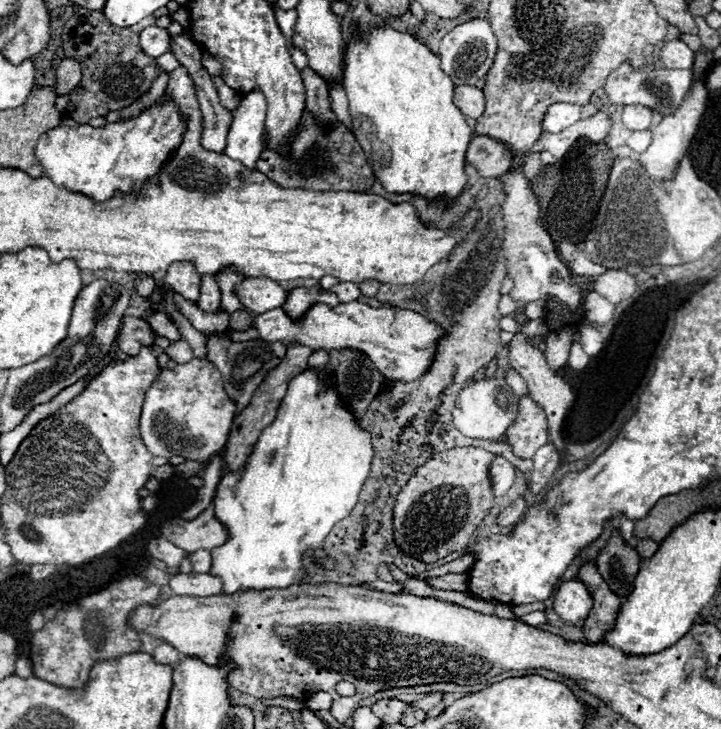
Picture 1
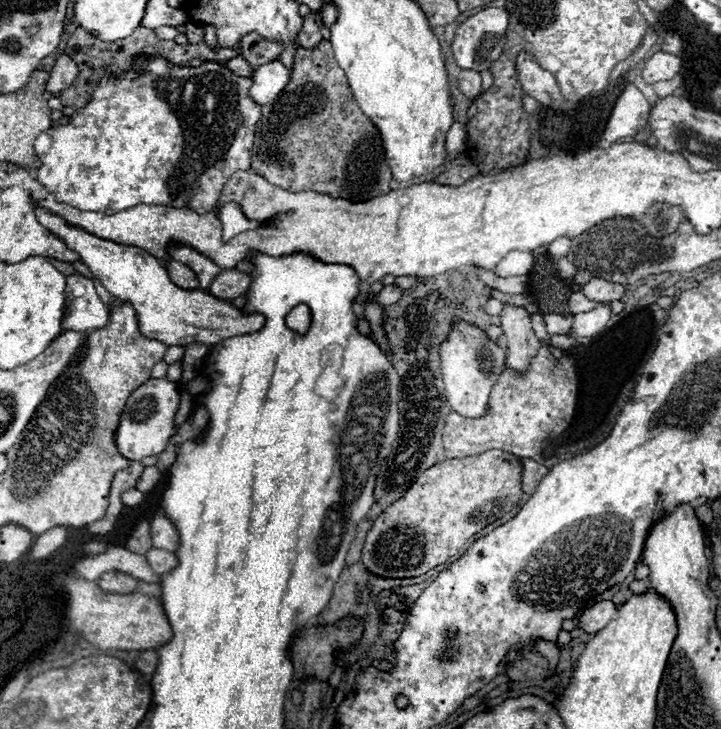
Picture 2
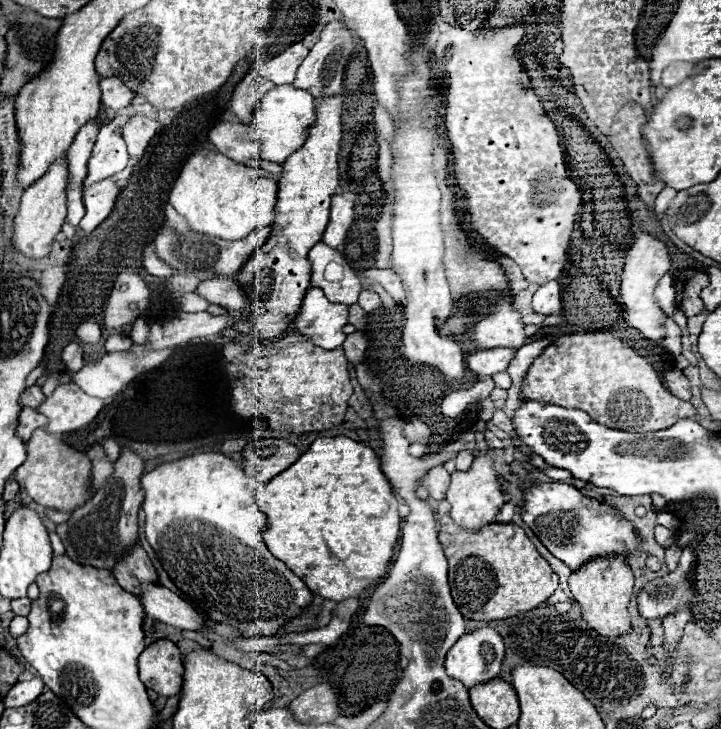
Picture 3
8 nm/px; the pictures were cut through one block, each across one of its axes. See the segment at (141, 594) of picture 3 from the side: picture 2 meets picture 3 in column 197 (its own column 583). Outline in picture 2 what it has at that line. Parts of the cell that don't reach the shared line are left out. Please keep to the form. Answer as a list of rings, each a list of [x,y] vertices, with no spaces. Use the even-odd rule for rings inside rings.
[[[602,600],[602,602],[596,602],[594,606],[590,606],[588,610],[584,610],[580,616],[578,616],[578,626],[584,630],[584,632],[600,632],[612,618],[616,616],[616,606],[610,602],[610,600]]]

